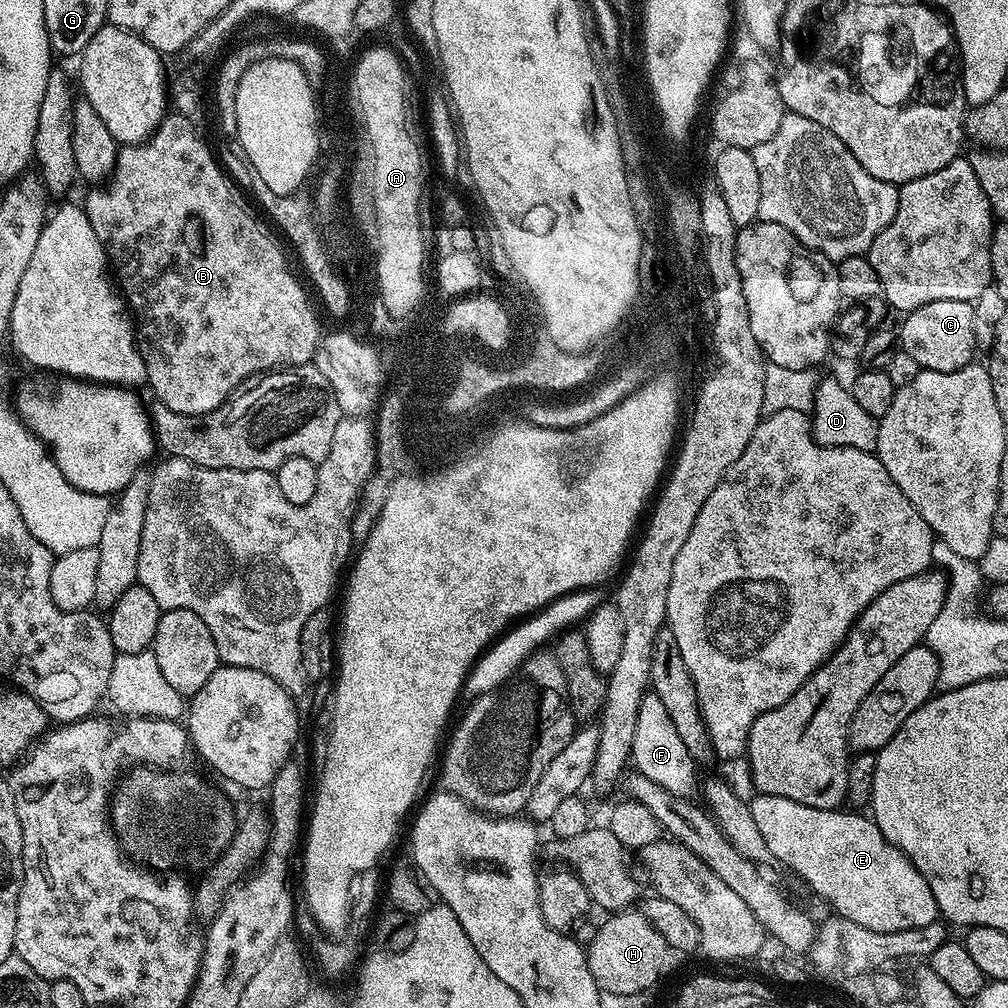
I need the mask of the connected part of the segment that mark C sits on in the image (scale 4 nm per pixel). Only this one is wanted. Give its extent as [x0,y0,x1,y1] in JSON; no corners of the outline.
[898,302,978,372]

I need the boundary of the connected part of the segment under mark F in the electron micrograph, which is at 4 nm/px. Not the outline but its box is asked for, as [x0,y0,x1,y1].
[630,692,696,797]

